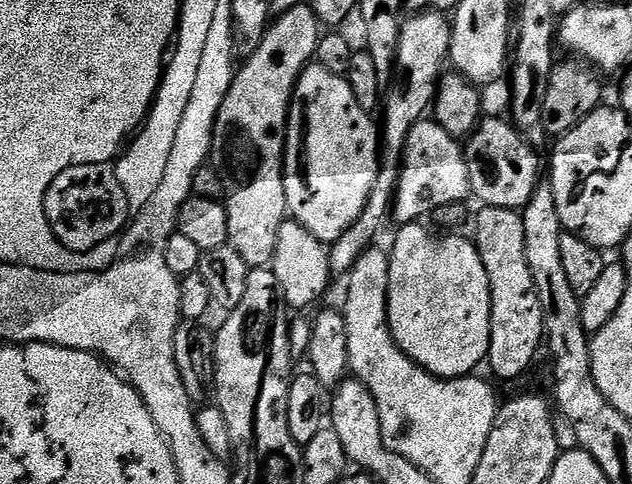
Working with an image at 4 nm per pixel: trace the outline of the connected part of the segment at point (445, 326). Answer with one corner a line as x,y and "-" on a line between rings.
427,223
401,224
395,230
396,237
392,240
392,248
388,252
390,262
390,274
388,275
388,322
389,330
398,347
418,367
424,368
430,375
439,376
442,379
458,379
475,373
479,364
485,363
488,347
490,346
490,322
492,321
492,299
490,298
490,278
486,278
486,266
482,266
482,258
478,254
475,243
460,234
441,234
439,231
431,232

